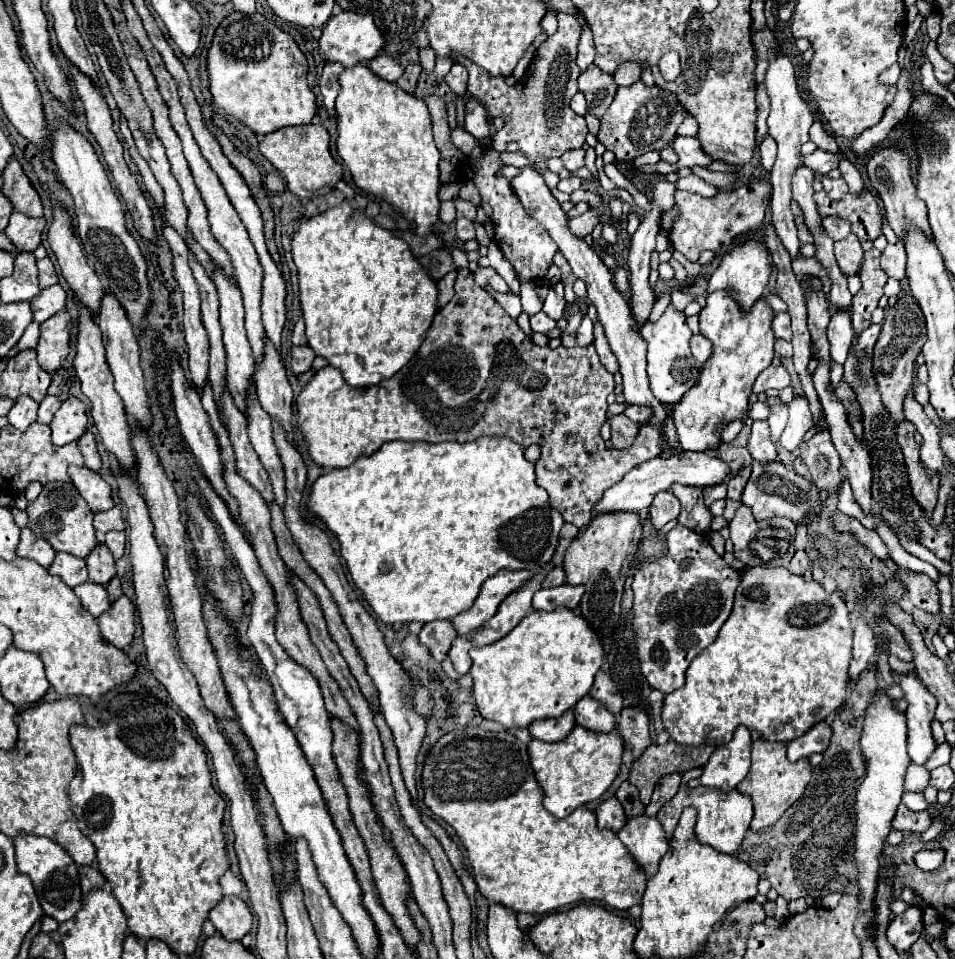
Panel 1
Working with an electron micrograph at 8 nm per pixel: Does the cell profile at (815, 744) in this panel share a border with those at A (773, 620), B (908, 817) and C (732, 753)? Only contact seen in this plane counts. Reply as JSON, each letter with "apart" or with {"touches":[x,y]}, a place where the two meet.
{"A":{"touches":[807,730]},"B":"apart","C":"apart"}

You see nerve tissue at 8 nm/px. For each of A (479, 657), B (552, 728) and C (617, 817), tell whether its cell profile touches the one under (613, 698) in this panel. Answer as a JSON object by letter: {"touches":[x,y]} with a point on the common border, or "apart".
{"A":{"touches":[593,682]},"B":"apart","C":"apart"}

